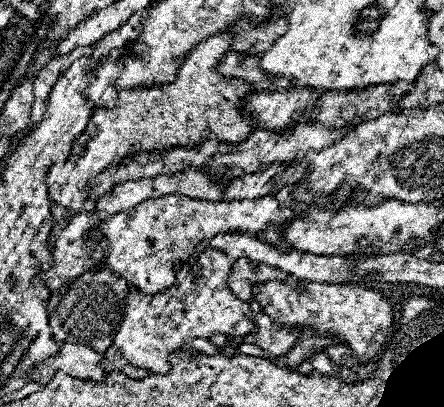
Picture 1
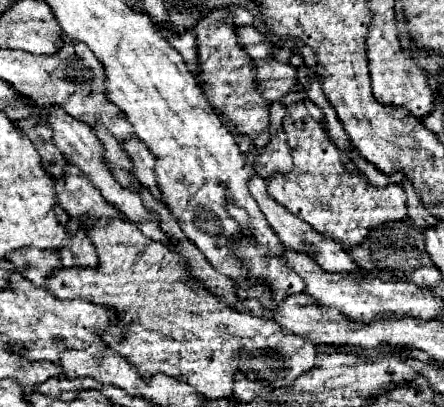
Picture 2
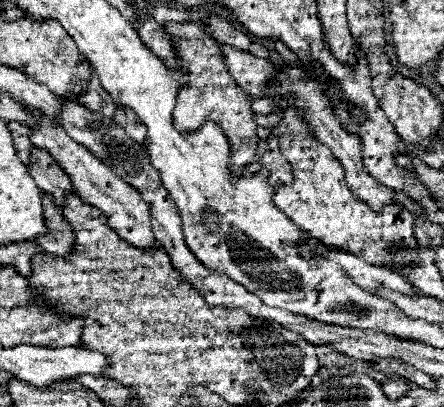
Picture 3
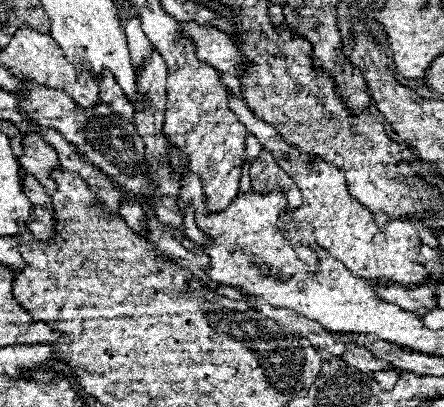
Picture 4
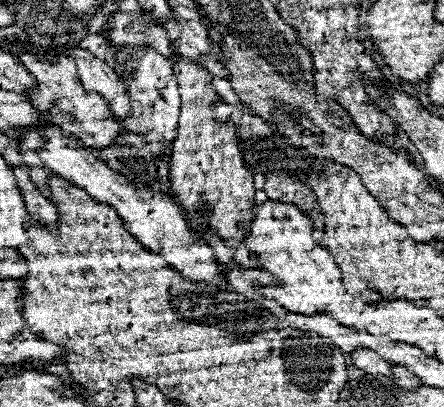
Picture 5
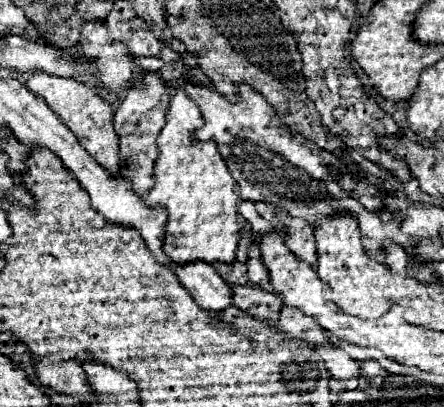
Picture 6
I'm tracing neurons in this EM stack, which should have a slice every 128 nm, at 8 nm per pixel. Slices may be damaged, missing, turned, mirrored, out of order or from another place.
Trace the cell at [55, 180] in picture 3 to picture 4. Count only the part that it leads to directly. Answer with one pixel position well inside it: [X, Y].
[38, 159]

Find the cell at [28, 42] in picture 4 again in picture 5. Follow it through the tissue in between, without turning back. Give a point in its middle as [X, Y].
[59, 93]

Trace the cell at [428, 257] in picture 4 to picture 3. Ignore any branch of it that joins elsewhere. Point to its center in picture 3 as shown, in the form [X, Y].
[428, 237]

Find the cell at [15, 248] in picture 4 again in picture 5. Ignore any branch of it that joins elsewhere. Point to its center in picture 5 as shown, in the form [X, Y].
[5, 263]

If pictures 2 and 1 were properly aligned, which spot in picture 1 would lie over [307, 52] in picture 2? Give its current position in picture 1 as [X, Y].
[296, 355]

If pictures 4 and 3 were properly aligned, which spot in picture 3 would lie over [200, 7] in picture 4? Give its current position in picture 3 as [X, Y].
[205, 12]

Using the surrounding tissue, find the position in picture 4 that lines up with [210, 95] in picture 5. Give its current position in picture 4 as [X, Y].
[193, 87]

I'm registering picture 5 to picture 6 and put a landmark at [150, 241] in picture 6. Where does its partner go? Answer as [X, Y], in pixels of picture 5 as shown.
[159, 241]

